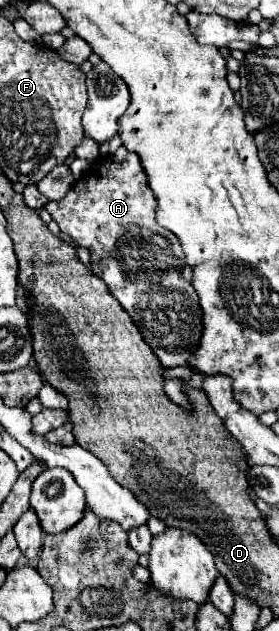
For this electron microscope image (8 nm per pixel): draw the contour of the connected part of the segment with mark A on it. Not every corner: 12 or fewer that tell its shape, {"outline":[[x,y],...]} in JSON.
{"outline":[[139,156],[97,158],[45,208],[163,368],[201,336]]}

